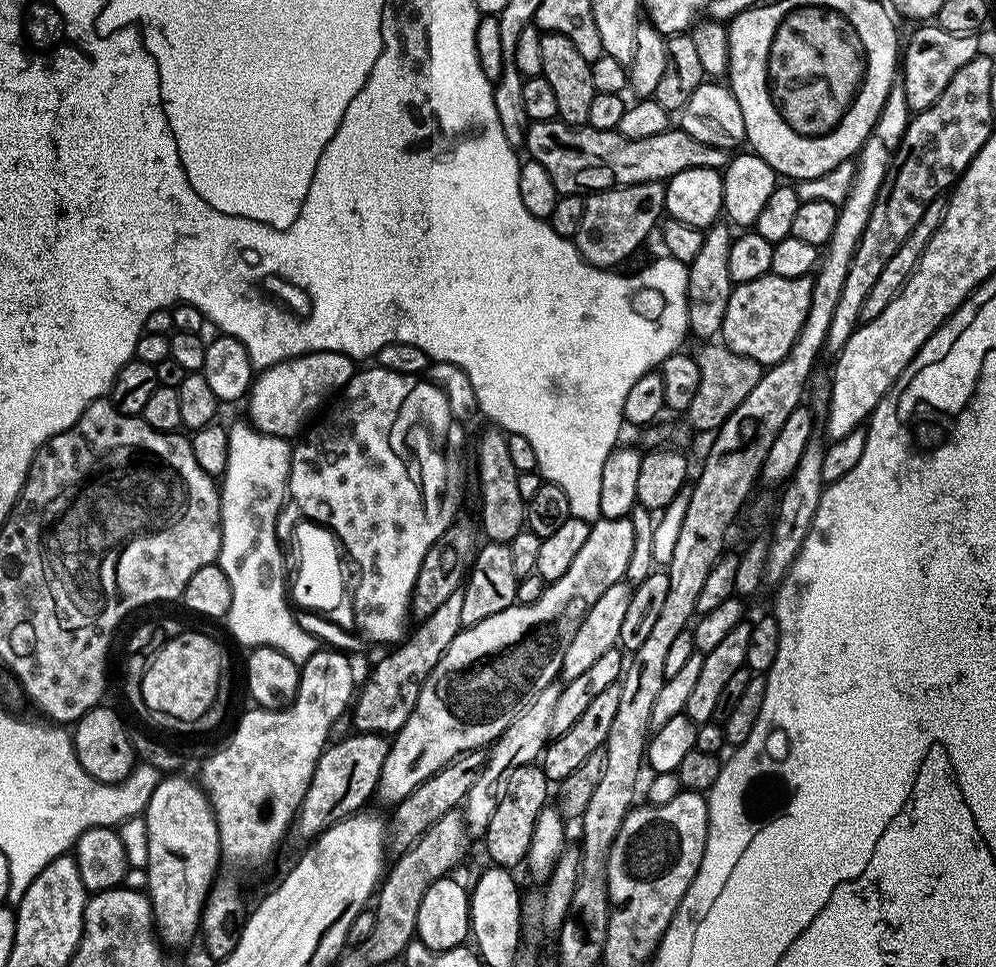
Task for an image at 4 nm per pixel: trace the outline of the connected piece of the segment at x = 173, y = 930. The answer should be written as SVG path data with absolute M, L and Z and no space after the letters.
M168 774L150 796L148 807L142 815L146 822L146 839L150 849L148 859L149 886L146 895L152 902L152 913L156 919L156 931L169 949L180 948L200 932L200 917L204 914L204 903L217 879L216 867L222 864L220 835L216 825L216 815L212 812L212 803L208 794L195 779L181 774Z

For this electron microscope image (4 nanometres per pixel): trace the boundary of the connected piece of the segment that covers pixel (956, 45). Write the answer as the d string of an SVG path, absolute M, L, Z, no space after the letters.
M934 22L925 23L917 28L920 29L909 38L908 45L905 48L903 45L902 48L902 91L913 113L929 108L942 94L942 90L946 90L950 78L954 78L954 74L958 74L958 70L962 70L966 62L970 62L978 55L975 35L950 34Z

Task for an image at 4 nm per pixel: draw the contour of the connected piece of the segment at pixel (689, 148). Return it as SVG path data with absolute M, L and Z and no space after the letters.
M533 120L523 142L527 155L536 160L554 178L561 194L591 194L621 184L651 184L667 182L674 174L687 168L723 169L726 152L703 144L679 130L654 134L654 138L628 140L619 131L573 126L554 120Z

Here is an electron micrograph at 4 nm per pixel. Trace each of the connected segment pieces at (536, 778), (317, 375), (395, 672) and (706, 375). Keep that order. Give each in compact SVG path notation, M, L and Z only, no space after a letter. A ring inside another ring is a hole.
M539 763L518 766L518 770L510 770L510 778L506 778L502 798L498 806L494 806L494 818L490 818L490 826L486 826L482 843L488 856L497 868L516 870L528 858L528 847L534 834L534 822L538 822L538 814L549 803L550 781L546 778L543 767Z
M308 352L305 356L278 362L263 369L253 379L246 397L247 419L263 436L295 437L313 419L311 416L320 407L323 409L333 397L344 391L357 371L352 357L341 352Z
M462 591L455 592L434 614L411 629L410 635L403 642L397 643L391 649L389 656L384 656L372 668L368 681L363 681L358 695L350 708L353 729L356 732L369 732L379 736L391 737L402 726L406 726L406 718L414 710L418 702L418 694L426 682L426 678L438 666L442 654L454 642L454 638L462 628ZM412 636L412 637L411 637ZM364 688L364 689L363 689Z
M704 342L700 349L694 352L698 364L698 394L694 394L694 402L690 402L686 419L700 432L715 433L746 402L750 390L758 386L758 378L762 371L762 365L746 358L742 354L734 354L722 342Z

